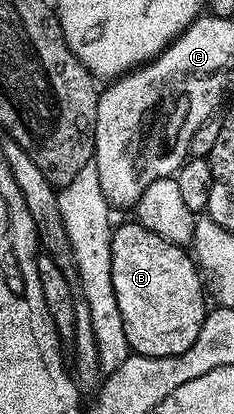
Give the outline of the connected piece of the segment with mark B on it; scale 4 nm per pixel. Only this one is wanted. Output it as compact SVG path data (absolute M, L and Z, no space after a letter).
M135 223L124 229L116 228L113 241L113 291L117 295L117 307L121 307L132 353L168 357L181 355L181 351L193 347L193 339L197 339L201 323L207 318L209 304L203 298L204 278L192 254L184 246L169 243Z

